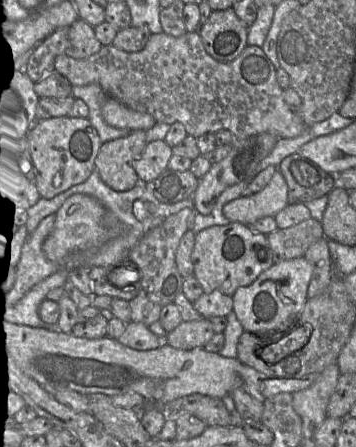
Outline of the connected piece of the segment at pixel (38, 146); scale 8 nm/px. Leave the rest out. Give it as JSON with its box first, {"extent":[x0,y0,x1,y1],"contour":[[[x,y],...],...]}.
{"extent":[28,116,101,199],"contour":[[[63,116],[37,121],[28,138],[28,149],[40,196],[47,199],[53,198],[87,180],[95,170],[95,159],[101,145],[100,137],[88,118]]]}

